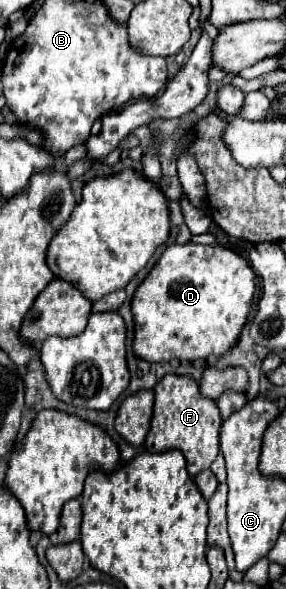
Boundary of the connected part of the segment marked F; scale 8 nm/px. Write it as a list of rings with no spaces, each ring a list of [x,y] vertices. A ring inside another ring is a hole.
[[[167,374],[155,386],[155,406],[153,406],[153,420],[151,430],[145,440],[145,448],[149,452],[163,452],[163,450],[181,450],[187,460],[187,470],[191,476],[197,476],[201,470],[209,468],[215,456],[219,454],[219,428],[221,428],[221,414],[211,398],[203,398],[199,394],[199,386],[191,376],[175,376]]]

